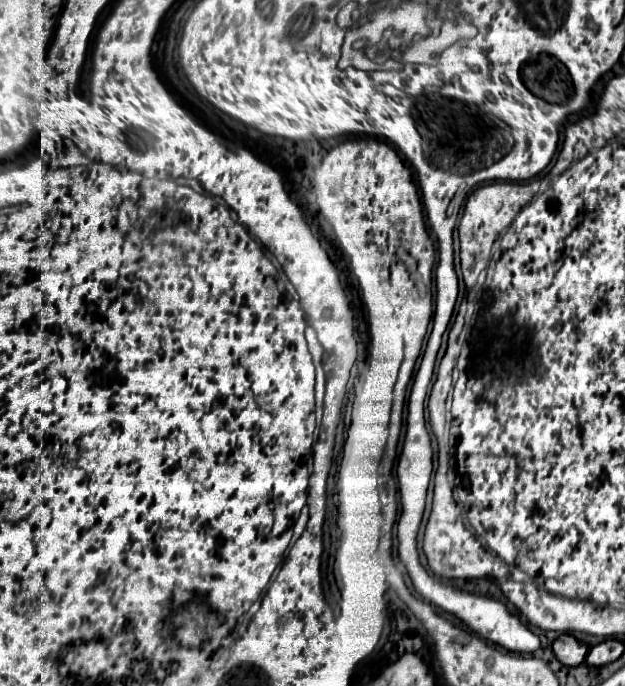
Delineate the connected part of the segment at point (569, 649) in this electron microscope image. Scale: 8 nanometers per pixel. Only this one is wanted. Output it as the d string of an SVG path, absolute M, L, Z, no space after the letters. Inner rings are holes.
M563 633L559 635L555 641L553 641L553 653L555 657L567 665L567 667L577 667L585 661L585 655L587 655L587 645L577 641L573 635L569 633Z

